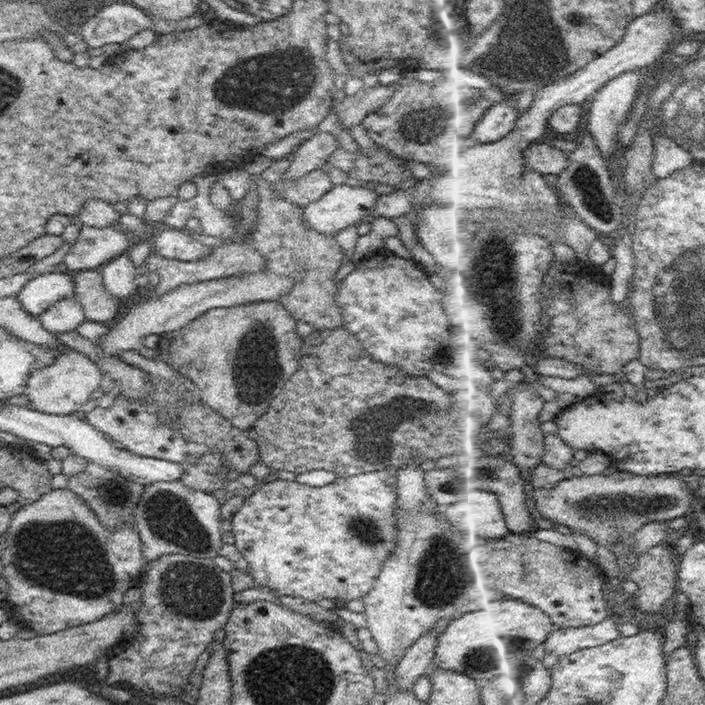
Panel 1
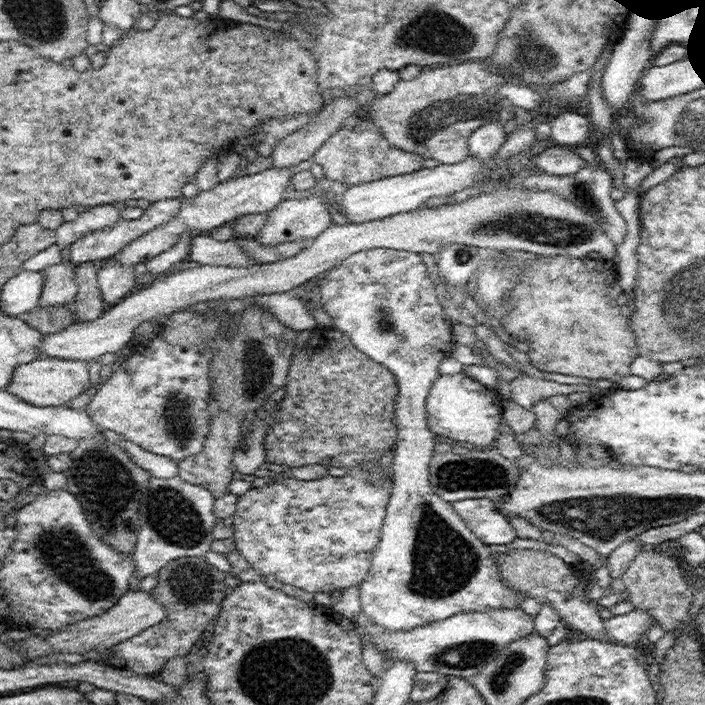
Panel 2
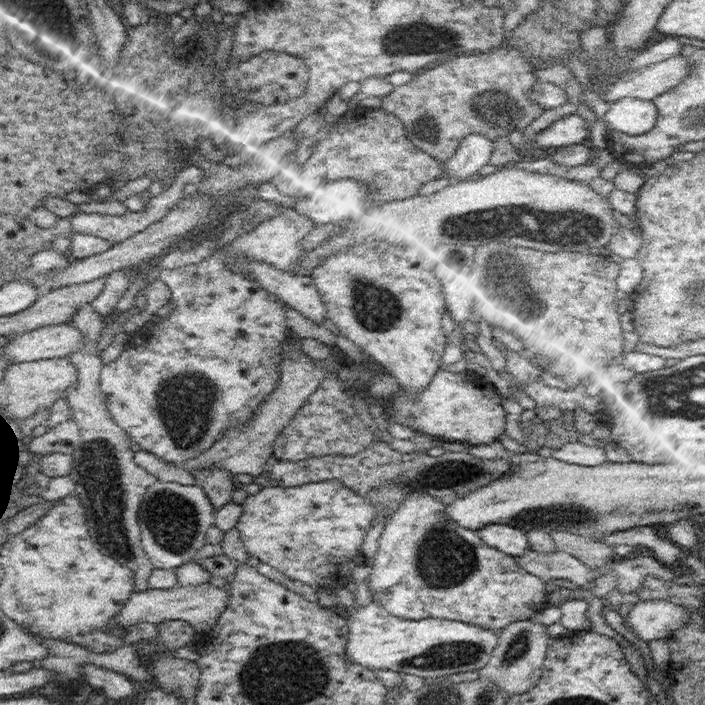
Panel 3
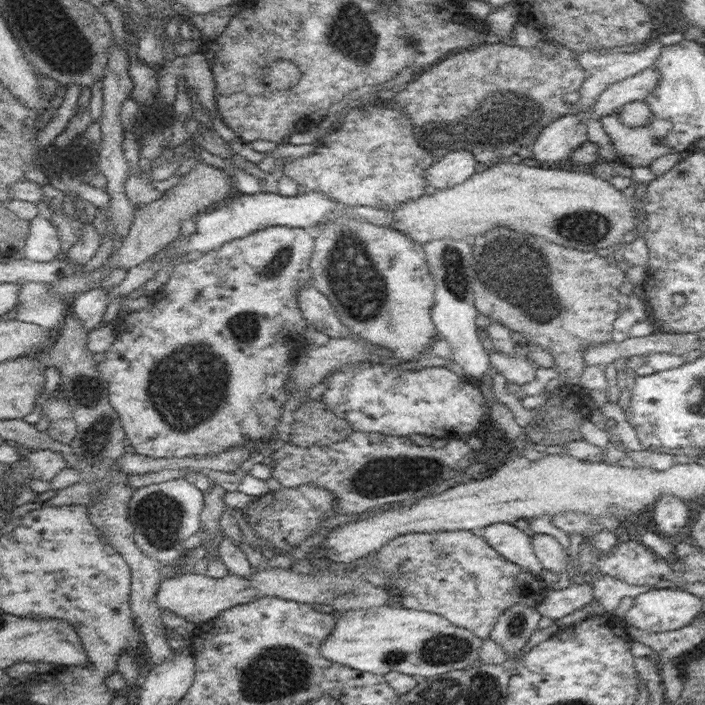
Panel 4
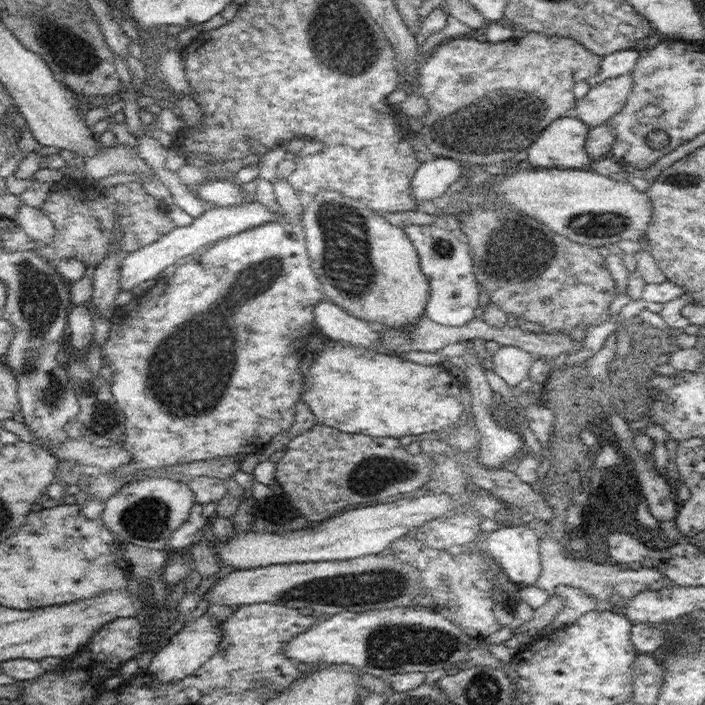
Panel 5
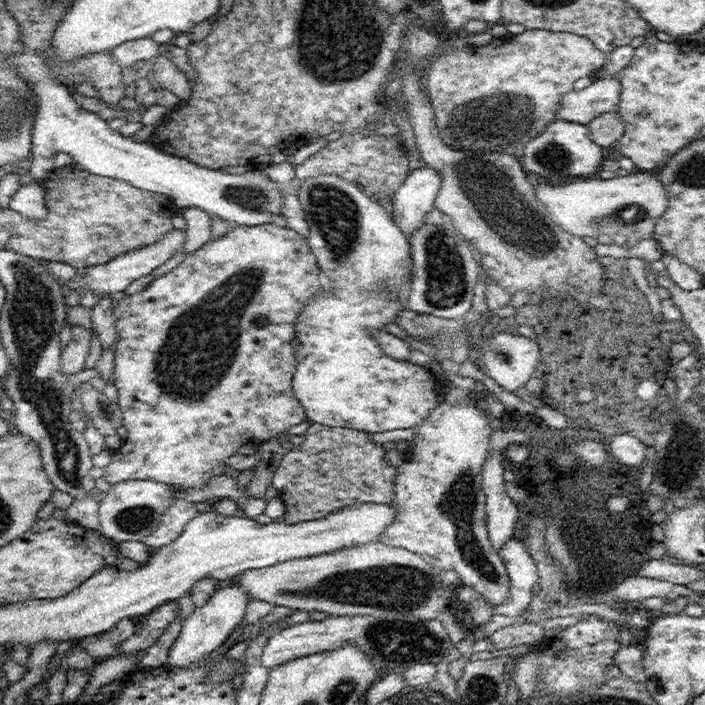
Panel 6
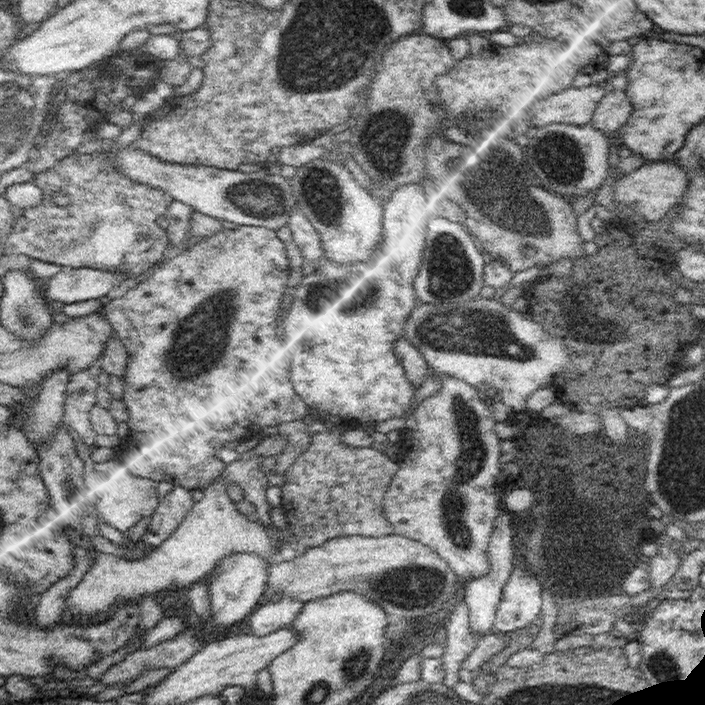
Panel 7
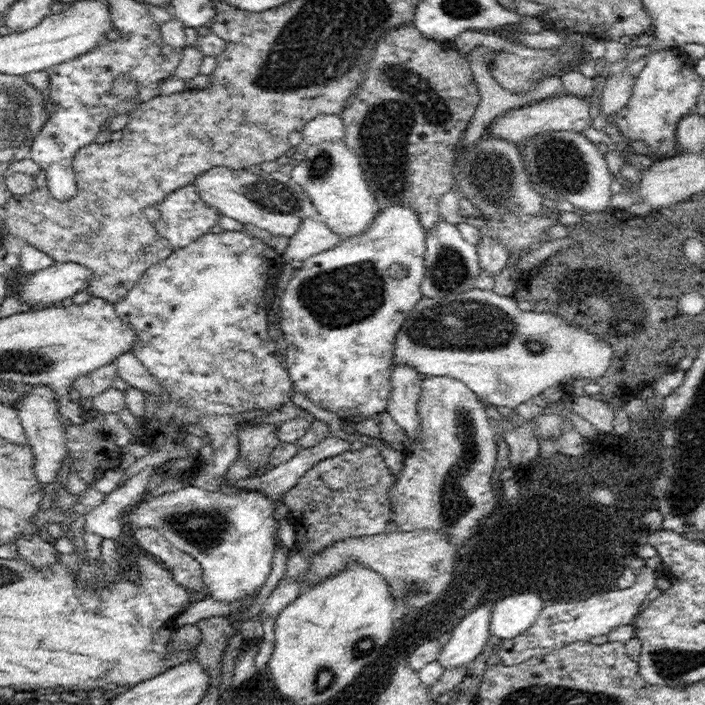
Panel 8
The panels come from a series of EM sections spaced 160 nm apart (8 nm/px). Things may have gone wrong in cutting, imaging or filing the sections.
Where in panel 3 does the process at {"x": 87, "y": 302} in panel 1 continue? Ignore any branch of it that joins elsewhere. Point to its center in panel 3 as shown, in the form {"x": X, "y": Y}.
{"x": 111, "y": 485}

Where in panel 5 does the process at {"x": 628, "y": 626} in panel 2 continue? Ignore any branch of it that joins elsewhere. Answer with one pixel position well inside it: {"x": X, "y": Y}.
{"x": 669, "y": 603}

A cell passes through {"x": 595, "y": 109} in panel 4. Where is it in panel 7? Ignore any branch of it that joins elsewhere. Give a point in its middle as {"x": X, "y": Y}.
{"x": 575, "y": 106}

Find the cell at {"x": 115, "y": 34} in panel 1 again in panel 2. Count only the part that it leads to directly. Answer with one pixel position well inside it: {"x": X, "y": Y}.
{"x": 122, "y": 10}

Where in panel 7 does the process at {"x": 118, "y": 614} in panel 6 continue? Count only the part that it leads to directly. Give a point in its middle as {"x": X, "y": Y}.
{"x": 214, "y": 529}

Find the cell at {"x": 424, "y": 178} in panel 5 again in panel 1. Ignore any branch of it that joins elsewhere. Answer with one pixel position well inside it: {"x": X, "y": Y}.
{"x": 497, "y": 123}

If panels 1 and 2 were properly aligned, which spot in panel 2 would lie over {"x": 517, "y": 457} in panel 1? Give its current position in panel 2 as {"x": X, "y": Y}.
{"x": 518, "y": 461}

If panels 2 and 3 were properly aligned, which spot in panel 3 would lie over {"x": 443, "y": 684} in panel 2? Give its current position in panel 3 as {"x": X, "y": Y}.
{"x": 446, "y": 686}

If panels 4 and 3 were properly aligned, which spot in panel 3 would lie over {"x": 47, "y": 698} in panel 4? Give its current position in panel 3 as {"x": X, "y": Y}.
{"x": 50, "y": 700}

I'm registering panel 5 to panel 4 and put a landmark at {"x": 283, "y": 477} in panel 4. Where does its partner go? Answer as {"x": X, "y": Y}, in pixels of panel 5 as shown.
{"x": 283, "y": 477}

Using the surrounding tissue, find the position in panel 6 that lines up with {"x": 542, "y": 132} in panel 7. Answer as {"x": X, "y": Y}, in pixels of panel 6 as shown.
{"x": 539, "y": 134}

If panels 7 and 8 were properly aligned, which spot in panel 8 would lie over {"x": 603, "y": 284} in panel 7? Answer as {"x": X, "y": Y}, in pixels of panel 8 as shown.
{"x": 600, "y": 286}

